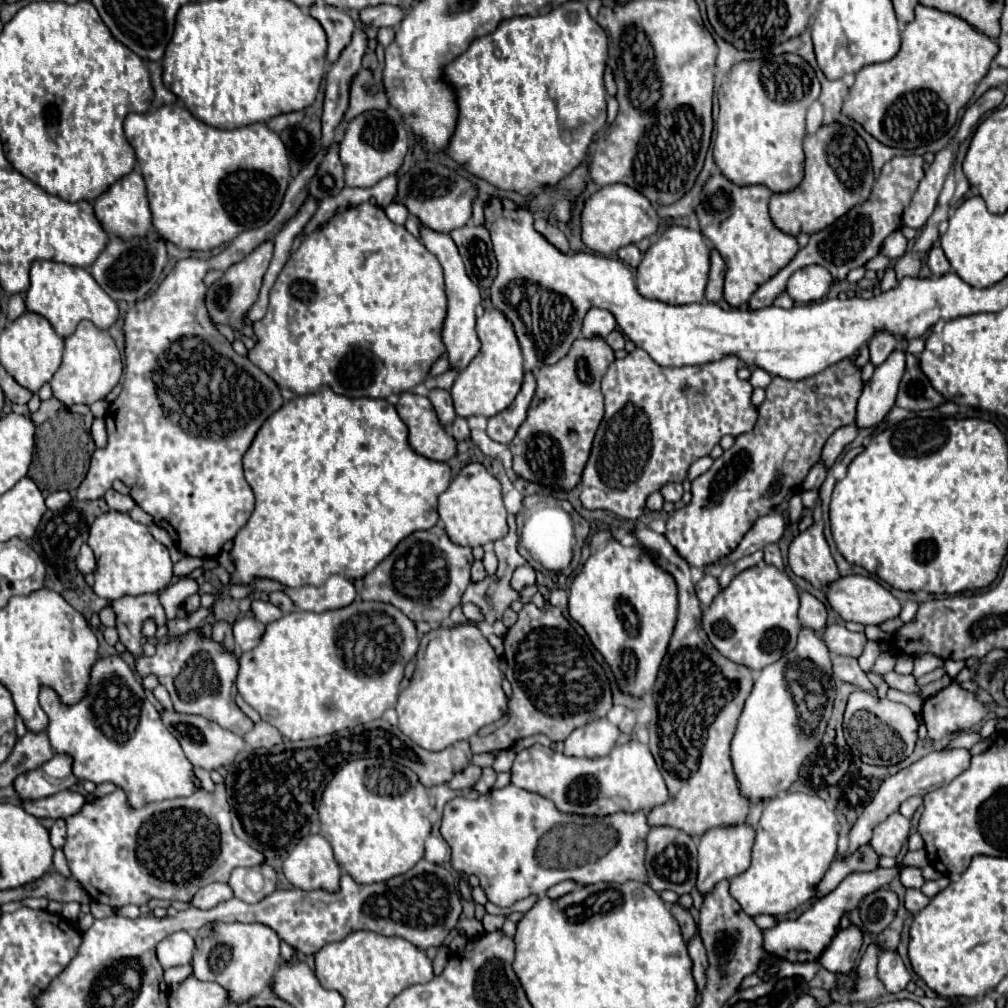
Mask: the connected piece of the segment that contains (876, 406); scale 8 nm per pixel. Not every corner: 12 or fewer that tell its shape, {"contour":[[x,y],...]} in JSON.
{"contour":[[893,352],[865,384],[857,428],[877,426],[895,404],[905,354]]}

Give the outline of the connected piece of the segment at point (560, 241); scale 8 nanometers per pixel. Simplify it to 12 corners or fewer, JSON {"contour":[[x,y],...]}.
{"contour":[[545,218],[535,220],[541,232],[561,252],[569,252],[569,242],[563,230],[549,224]]}

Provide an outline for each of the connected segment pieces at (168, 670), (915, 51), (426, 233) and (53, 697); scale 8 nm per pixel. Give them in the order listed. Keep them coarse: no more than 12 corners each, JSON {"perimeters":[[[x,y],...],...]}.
{"perimeters":[[[191,630],[137,658],[175,712],[237,736],[253,722],[231,688],[237,656]],[[919,4],[901,50],[861,68],[841,112],[877,142],[953,128],[995,40]],[[421,226],[421,242],[445,272],[449,306],[441,338],[461,372],[481,348],[479,288],[449,234]],[[121,656],[87,696],[41,690],[73,774],[129,808],[197,792],[193,764]]]}

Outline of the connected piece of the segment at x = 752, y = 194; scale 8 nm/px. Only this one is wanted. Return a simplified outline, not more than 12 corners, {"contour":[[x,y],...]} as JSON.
{"contour":[[705,182],[701,232],[727,264],[725,300],[747,304],[799,252],[769,218],[773,192]]}

